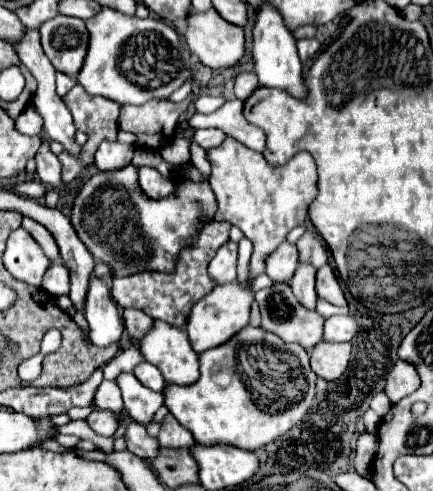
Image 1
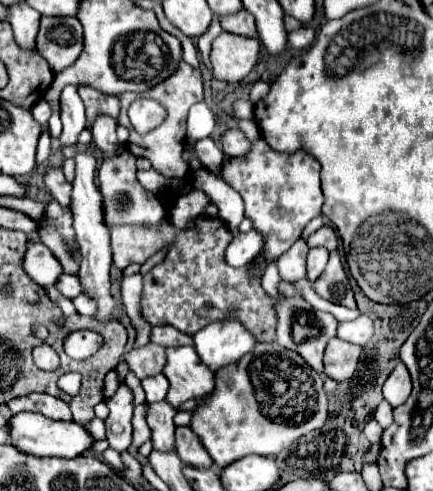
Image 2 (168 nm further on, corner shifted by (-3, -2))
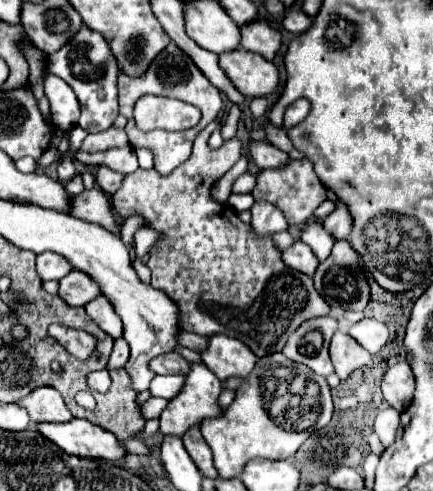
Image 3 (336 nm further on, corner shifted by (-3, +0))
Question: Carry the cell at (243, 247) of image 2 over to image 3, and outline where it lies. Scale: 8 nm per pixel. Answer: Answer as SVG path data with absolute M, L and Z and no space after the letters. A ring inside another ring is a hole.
M254 202L252 208L252 228L258 236L270 236L274 232L282 232L288 228L288 222L284 214L280 214L280 208L268 204L268 202Z

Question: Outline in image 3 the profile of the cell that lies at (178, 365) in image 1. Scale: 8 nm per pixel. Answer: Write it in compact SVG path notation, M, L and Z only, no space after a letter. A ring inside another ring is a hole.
M192 364L192 370L186 376L186 384L182 392L168 402L164 412L160 414L160 432L172 434L172 436L184 436L188 428L200 426L206 418L216 418L224 414L224 408L218 404L218 396L222 392L222 382L204 366L204 364Z

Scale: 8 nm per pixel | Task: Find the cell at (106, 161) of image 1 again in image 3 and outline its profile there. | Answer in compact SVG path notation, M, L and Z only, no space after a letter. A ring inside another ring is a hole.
M82 26L80 32L76 32L68 44L64 44L64 48L48 56L48 70L64 78L74 88L82 106L82 116L78 122L80 128L86 132L102 132L114 124L114 118L118 116L118 64L104 36Z

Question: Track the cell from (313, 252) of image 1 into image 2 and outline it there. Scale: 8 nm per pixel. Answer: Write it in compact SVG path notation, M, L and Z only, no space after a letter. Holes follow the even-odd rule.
M322 226L318 232L314 232L308 240L308 246L310 248L316 248L316 246L324 246L328 252L336 250L338 248L338 234L332 226Z

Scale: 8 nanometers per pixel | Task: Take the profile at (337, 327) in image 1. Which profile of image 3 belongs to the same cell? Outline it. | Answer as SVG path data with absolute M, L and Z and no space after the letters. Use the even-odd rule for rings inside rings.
M362 318L360 322L352 324L348 334L352 338L356 338L360 342L360 346L364 346L370 354L376 354L384 348L384 344L388 342L388 326L374 320L374 318Z

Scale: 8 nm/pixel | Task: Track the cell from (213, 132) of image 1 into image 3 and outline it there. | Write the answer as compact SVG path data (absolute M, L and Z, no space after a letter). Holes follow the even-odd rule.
M256 140L250 142L250 156L254 158L256 166L262 168L262 170L266 170L266 168L284 168L290 162L290 156L286 152L278 150L272 144L256 142Z

